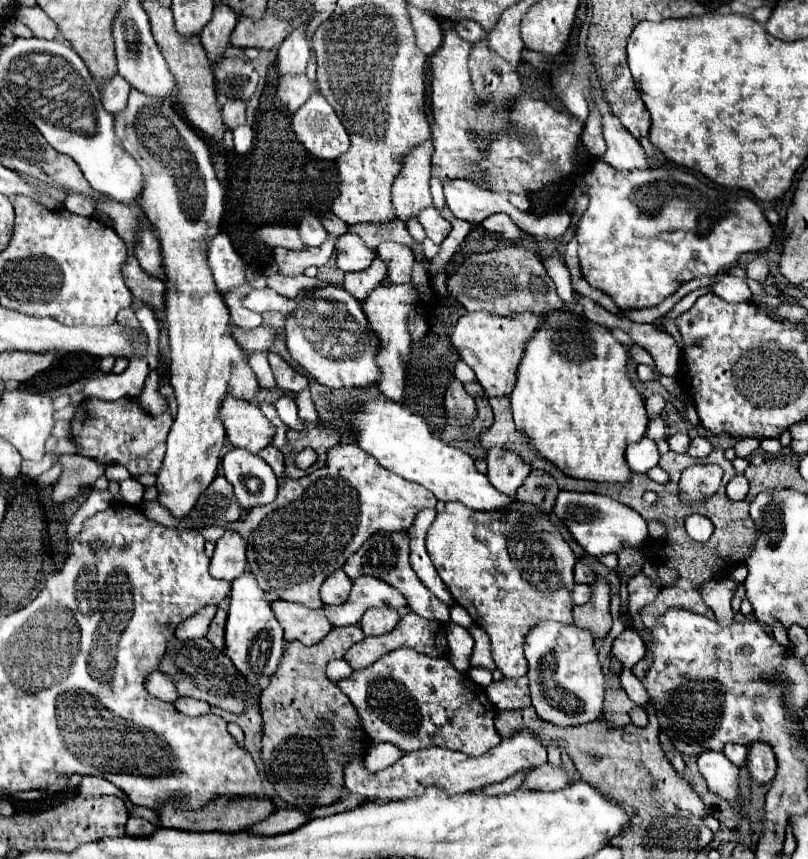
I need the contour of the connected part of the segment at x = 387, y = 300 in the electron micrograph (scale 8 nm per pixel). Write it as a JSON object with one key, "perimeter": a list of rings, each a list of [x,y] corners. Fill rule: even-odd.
{"perimeter":[[[380,284],[362,304],[364,314],[366,314],[368,322],[372,324],[372,330],[380,336],[380,344],[382,344],[382,348],[376,356],[378,366],[382,370],[382,380],[380,380],[378,388],[392,402],[404,400],[406,372],[408,372],[406,366],[408,366],[408,356],[410,356],[410,346],[412,346],[410,334],[406,328],[406,318],[416,302],[418,302],[418,292],[412,284]]]}

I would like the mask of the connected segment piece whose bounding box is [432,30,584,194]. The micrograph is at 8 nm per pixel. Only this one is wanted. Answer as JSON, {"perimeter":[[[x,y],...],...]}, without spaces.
{"perimeter":[[[448,30],[444,34],[444,42],[432,54],[432,114],[434,114],[432,176],[440,178],[440,182],[462,178],[494,192],[518,192],[518,194],[534,192],[540,190],[542,186],[572,176],[576,170],[576,146],[584,130],[584,124],[576,120],[572,114],[558,112],[548,102],[536,100],[526,92],[522,92],[520,98],[516,98],[514,104],[510,104],[510,108],[506,106],[494,108],[484,104],[472,88],[468,72],[468,58],[472,48],[474,48],[472,42],[460,38],[456,30]]]}

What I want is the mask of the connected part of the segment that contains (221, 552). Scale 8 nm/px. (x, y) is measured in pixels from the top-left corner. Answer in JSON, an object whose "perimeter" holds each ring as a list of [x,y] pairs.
{"perimeter":[[[224,532],[216,542],[216,550],[210,562],[210,574],[214,578],[234,580],[246,570],[246,540],[238,532]]]}

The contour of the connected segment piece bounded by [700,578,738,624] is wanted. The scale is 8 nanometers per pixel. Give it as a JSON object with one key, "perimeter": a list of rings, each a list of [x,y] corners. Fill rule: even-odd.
{"perimeter":[[[724,578],[720,582],[710,580],[700,588],[704,602],[714,610],[718,620],[722,620],[724,624],[728,618],[734,618],[734,610],[730,606],[730,600],[732,600],[736,586],[738,586],[738,582],[734,582],[732,578]]]}

